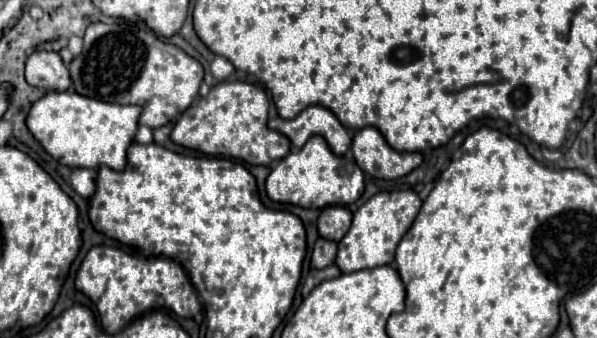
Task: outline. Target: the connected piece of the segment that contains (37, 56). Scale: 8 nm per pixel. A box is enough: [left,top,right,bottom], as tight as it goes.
[25,51,71,91]

